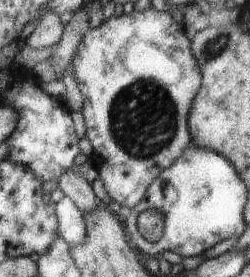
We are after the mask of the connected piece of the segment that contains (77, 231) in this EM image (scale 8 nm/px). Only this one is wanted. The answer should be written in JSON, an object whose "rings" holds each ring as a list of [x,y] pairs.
{"rings":[[[64,196],[56,204],[56,211],[59,217],[59,235],[67,240],[70,246],[84,242],[87,235],[87,228],[83,219],[83,212],[76,207],[76,204]]]}

